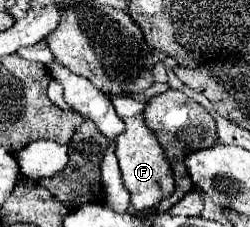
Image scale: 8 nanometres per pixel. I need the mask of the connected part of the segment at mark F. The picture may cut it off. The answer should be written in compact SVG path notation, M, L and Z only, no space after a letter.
M143 115L125 117L123 121L127 129L115 139L115 155L119 159L123 185L131 195L131 205L135 207L135 211L145 211L159 205L159 201L167 199L167 195L175 191L175 175L171 173L171 165L163 153L163 147L159 145L159 141L155 141L151 129L147 129Z

